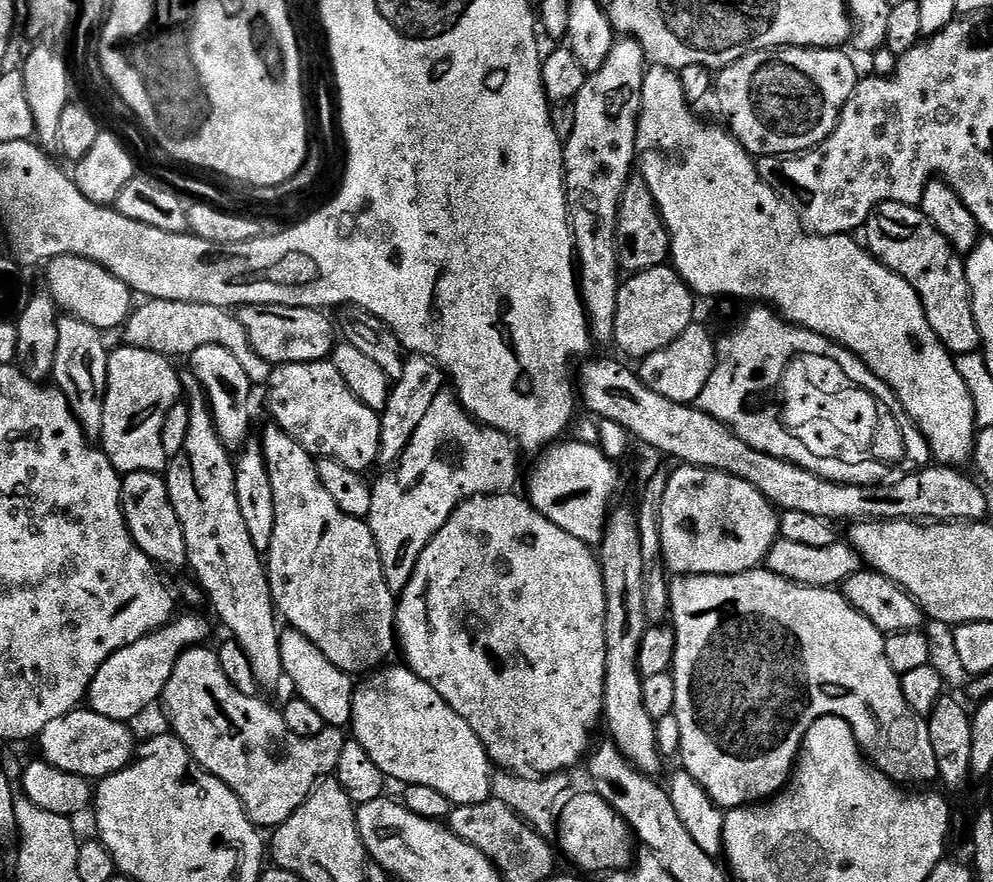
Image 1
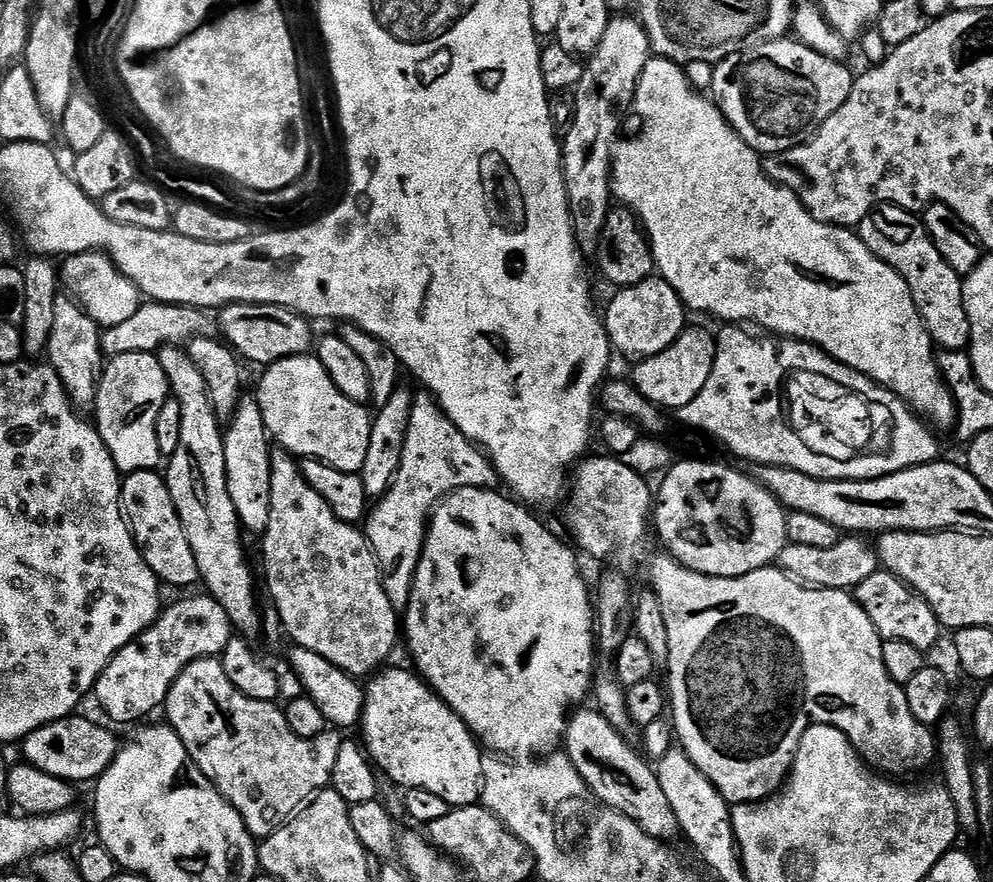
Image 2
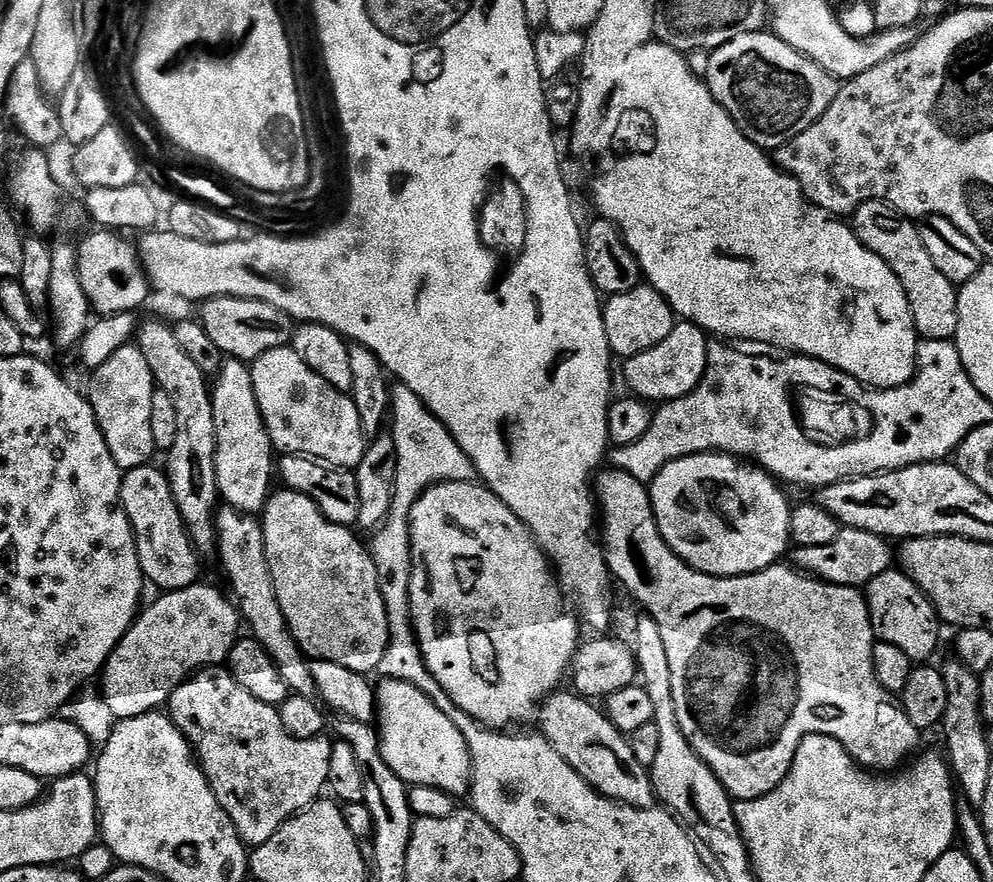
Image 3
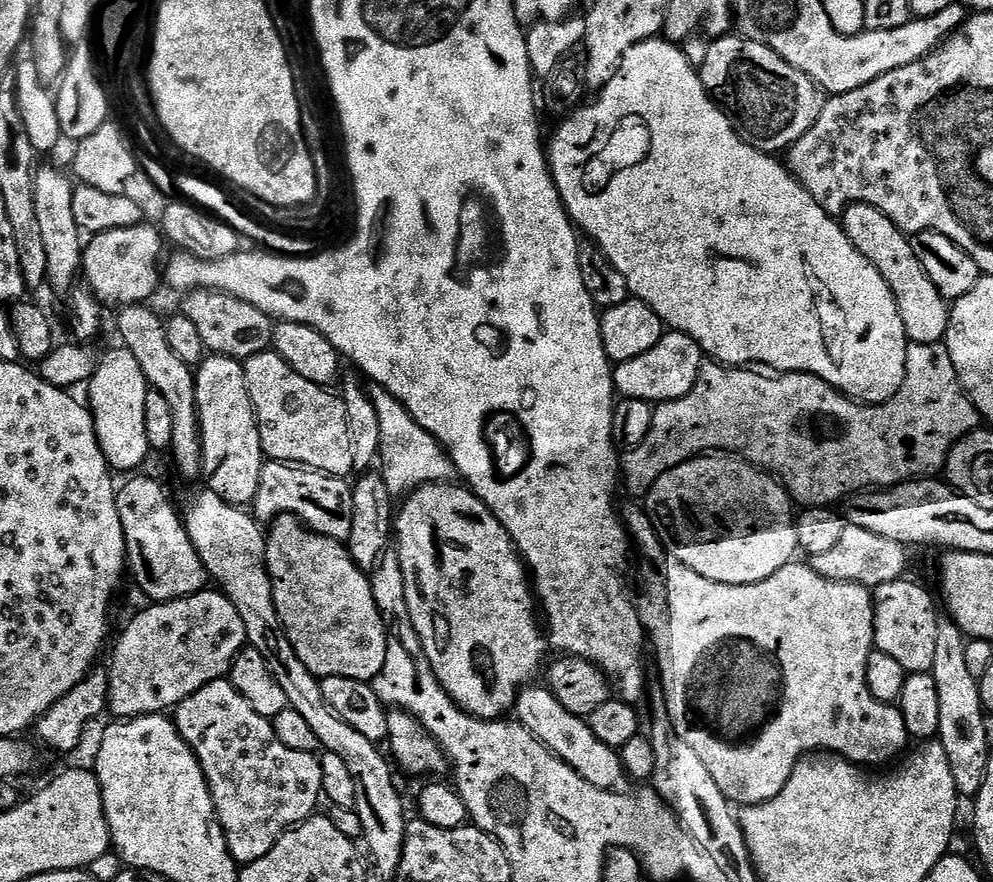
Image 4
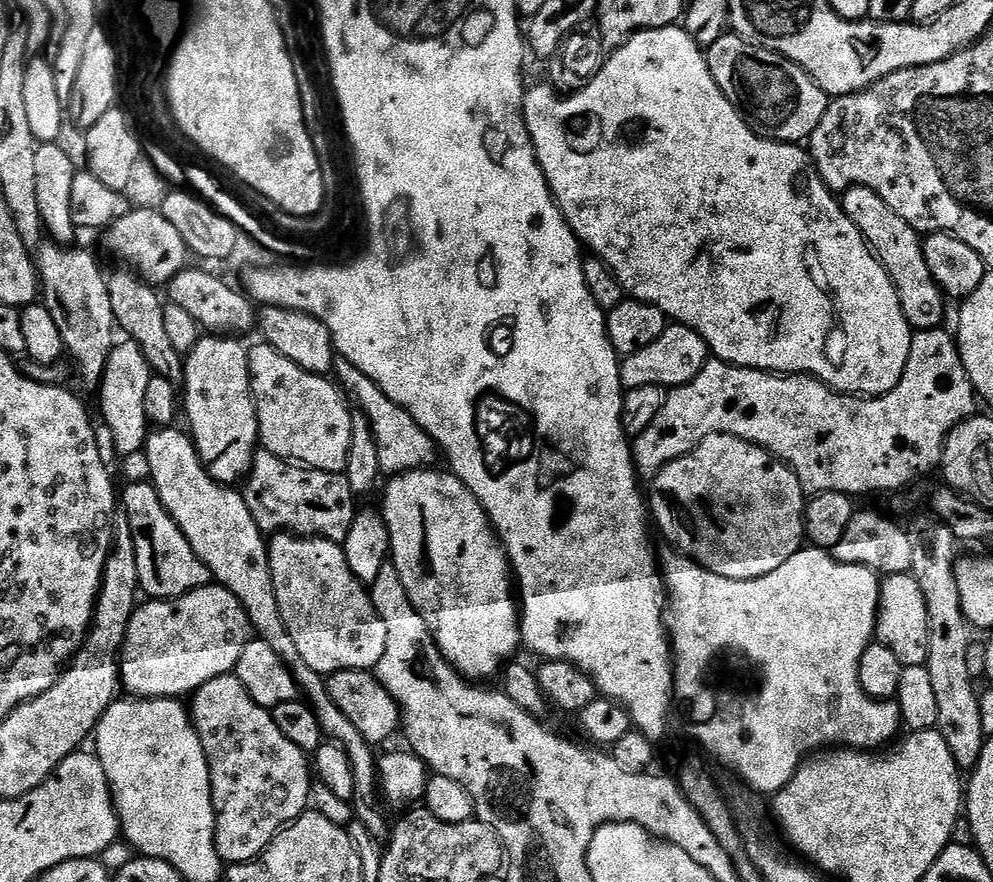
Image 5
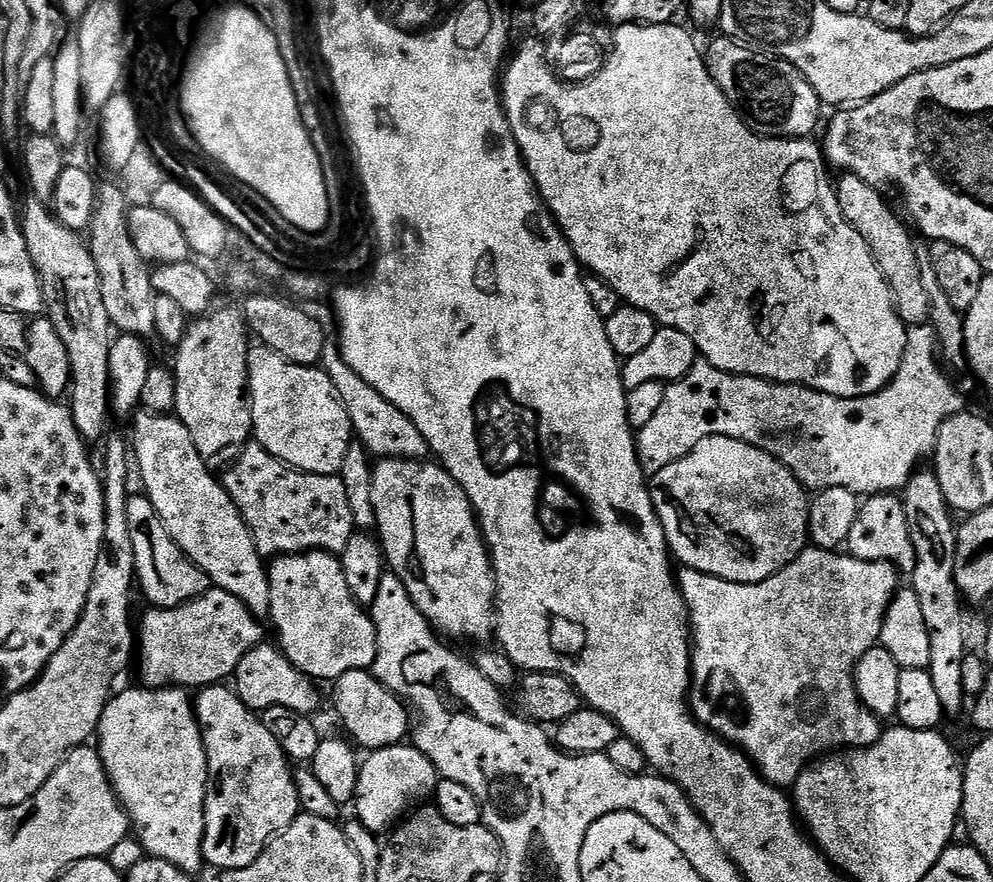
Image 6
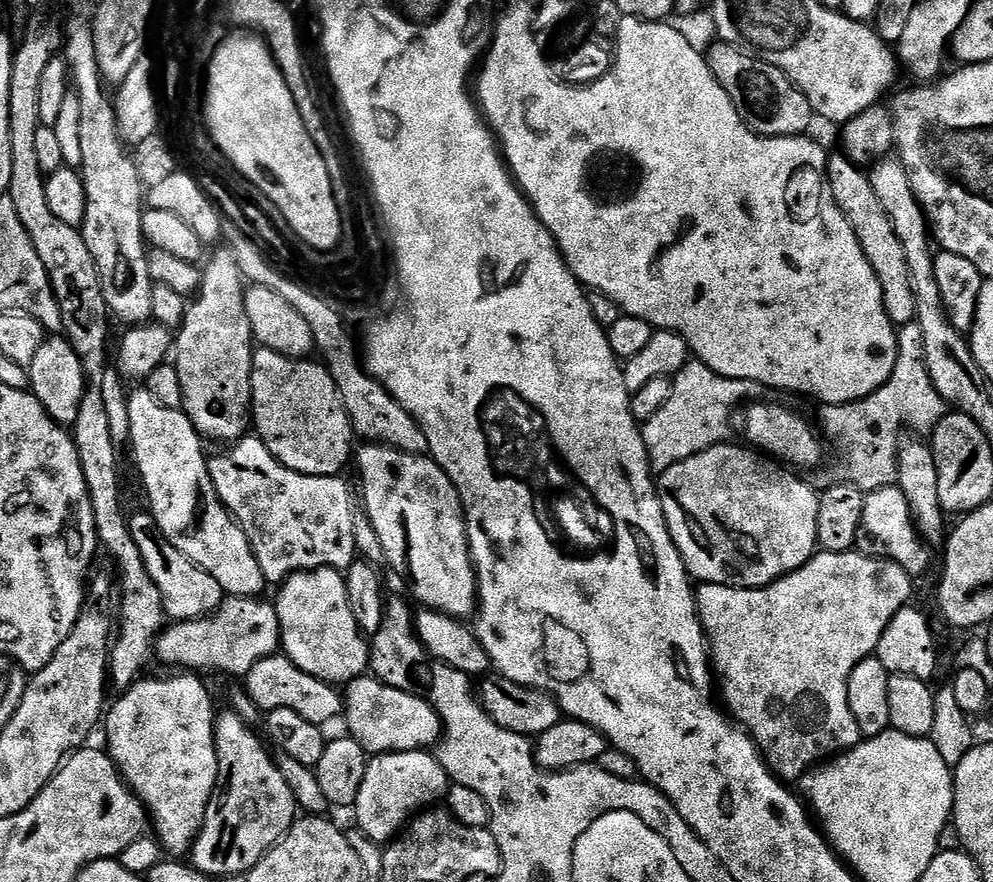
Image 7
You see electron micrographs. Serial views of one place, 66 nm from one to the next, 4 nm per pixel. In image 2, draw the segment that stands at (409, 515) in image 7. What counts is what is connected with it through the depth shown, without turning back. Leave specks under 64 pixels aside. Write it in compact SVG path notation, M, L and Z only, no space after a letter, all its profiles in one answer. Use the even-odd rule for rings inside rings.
M491 487L463 488L451 492L433 508L418 570L414 574L412 593L402 616L402 632L405 637L408 635L406 647L411 663L416 663L415 671L424 683L464 720L465 726L476 740L484 746L489 744L493 753L515 754L520 758L528 758L545 751L543 748L548 736L544 733L544 716L563 717L573 706L583 705L584 695L593 691L592 667L596 664L596 656L598 657L598 645L594 635L594 600L590 595L590 584L588 588L587 582L580 577L580 572L576 569L577 553L571 547L568 549L538 517L531 516L528 513L531 511L523 503L517 502L503 491L492 491L496 490Z

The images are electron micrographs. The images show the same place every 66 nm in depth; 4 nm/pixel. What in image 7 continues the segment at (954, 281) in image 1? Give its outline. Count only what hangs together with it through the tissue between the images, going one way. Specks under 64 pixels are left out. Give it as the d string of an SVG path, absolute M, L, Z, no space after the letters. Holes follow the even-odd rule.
M832 154L828 158L828 185L834 194L834 202L850 222L874 274L878 274L886 314L897 326L913 323L916 318L916 298L910 278L910 266L906 264L906 250L898 234L894 234L894 226L886 210L882 210L878 194L874 194L871 175L847 156Z

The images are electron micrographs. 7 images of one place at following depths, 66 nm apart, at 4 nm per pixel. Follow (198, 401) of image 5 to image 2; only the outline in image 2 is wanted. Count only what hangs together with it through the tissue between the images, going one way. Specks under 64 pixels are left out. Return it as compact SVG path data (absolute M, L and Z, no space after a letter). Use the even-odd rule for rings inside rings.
M248 398L237 404L224 432L226 486L230 486L230 498L234 502L234 510L241 525L256 534L262 534L270 522L270 470L273 451L268 431L262 422L262 410L256 405L255 399Z

